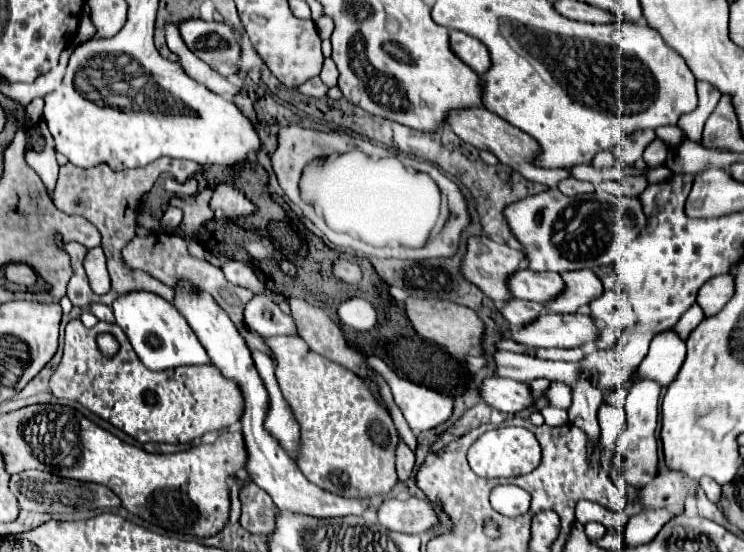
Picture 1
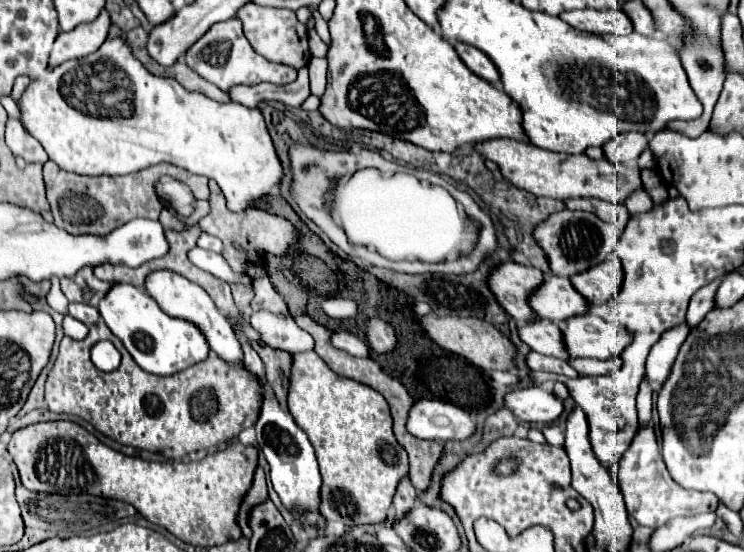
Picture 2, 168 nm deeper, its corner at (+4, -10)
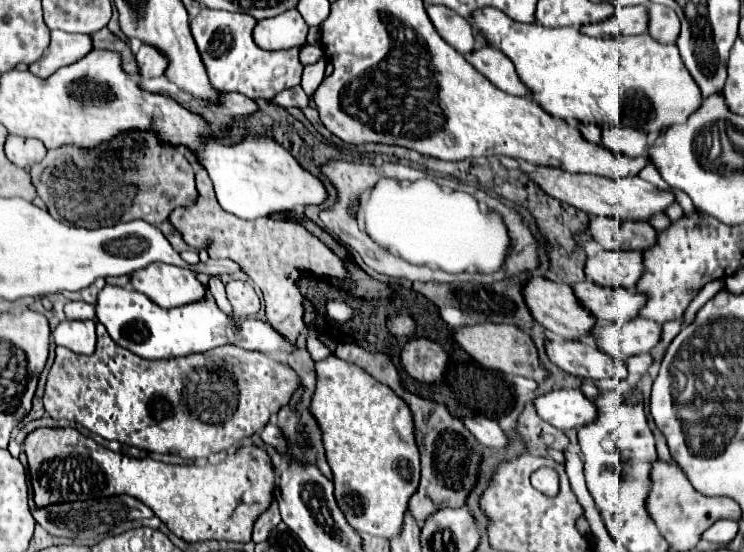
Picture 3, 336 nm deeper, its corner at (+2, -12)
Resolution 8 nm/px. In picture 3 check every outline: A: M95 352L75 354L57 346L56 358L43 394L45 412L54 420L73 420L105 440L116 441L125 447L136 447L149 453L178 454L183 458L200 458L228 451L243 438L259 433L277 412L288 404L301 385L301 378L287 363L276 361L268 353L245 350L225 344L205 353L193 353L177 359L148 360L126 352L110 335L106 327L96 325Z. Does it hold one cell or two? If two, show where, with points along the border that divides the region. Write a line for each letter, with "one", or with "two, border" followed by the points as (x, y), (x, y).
A: one

